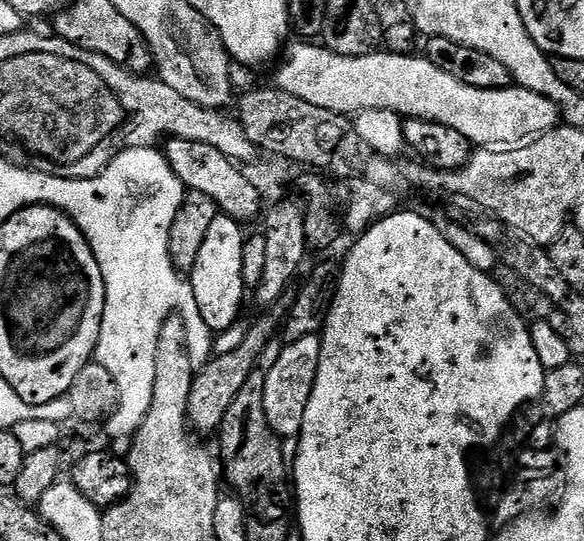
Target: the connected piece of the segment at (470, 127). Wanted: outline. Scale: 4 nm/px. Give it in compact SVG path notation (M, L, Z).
M305 39L298 40L296 43L298 45L291 46L292 44L290 44L284 50L285 62L277 69L276 88L282 89L284 93L295 95L315 107L323 107L332 113L356 115L372 109L395 111L402 119L434 121L451 127L477 147L524 145L533 138L541 137L544 133L558 128L559 125L557 105L551 103L551 99L543 99L543 95L537 95L535 91L516 87L480 89L471 87L467 83L459 83L459 79L455 79L455 75L447 75L447 71L435 67L435 63L431 63L424 55L374 51L362 57L348 57L332 53L321 43L310 43Z

